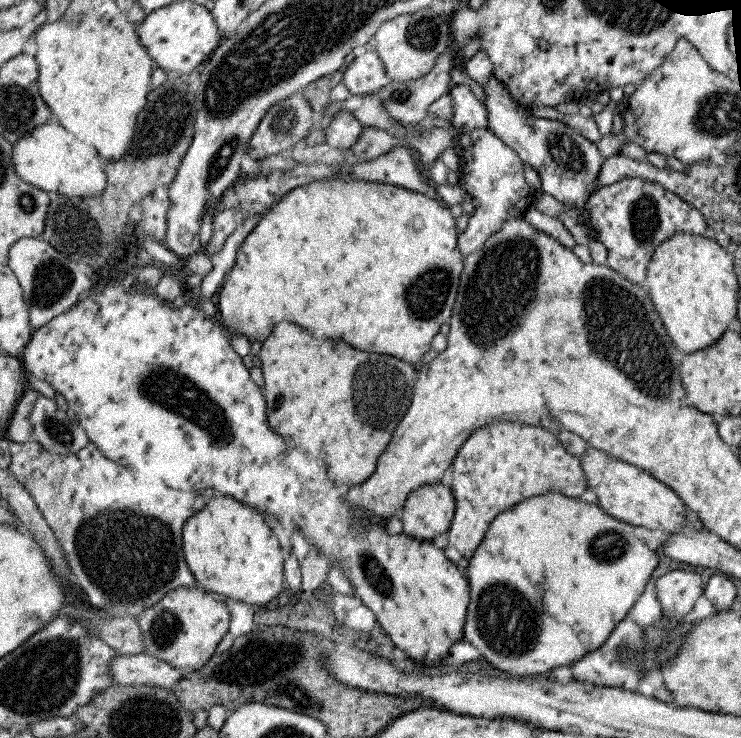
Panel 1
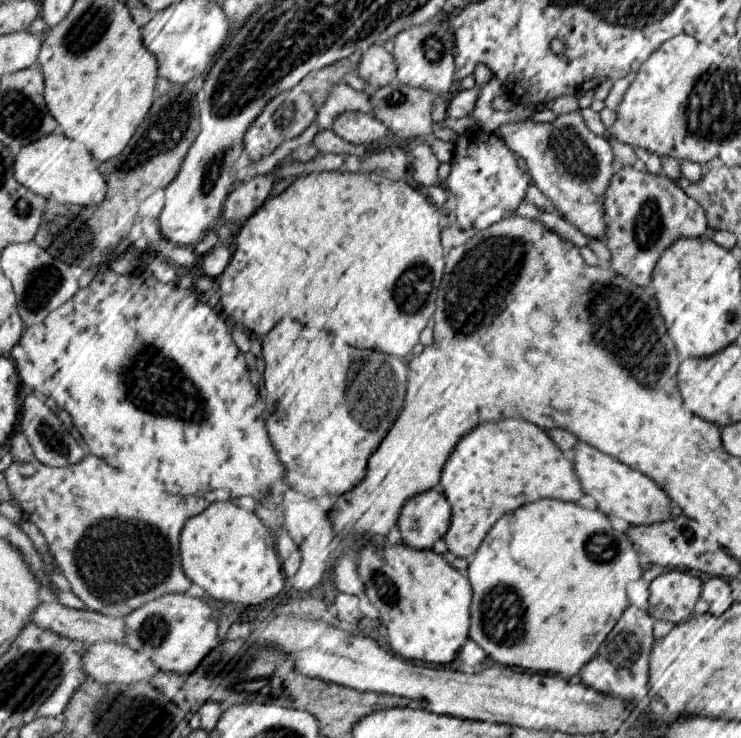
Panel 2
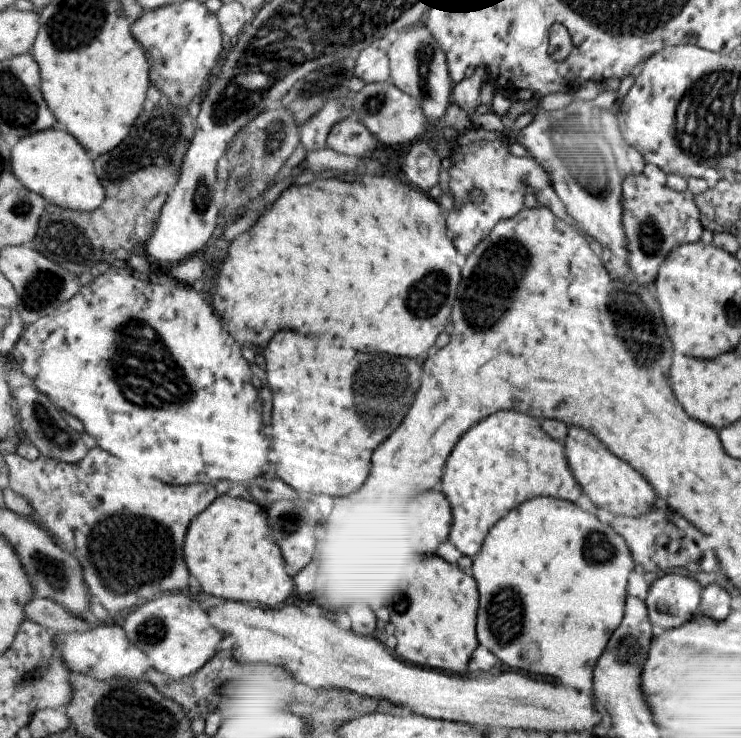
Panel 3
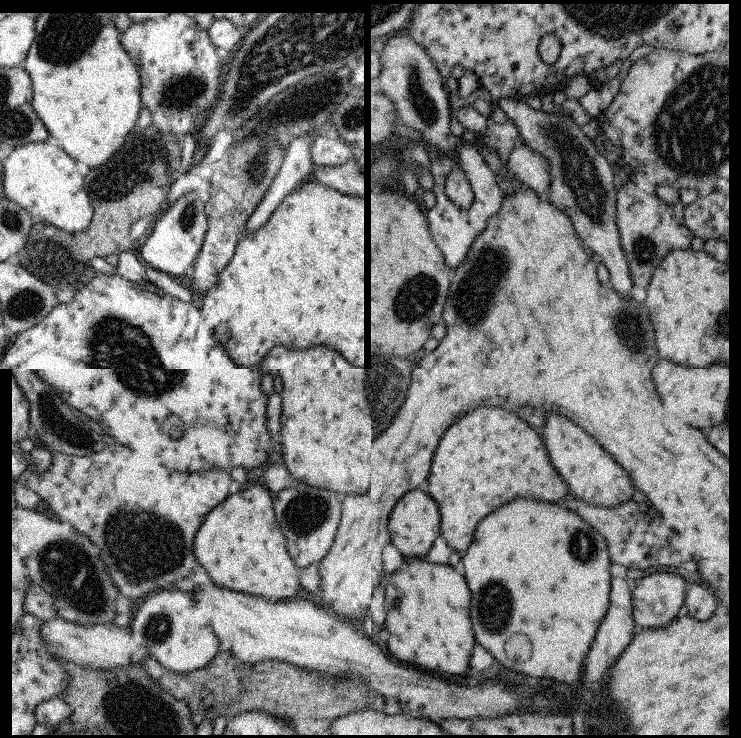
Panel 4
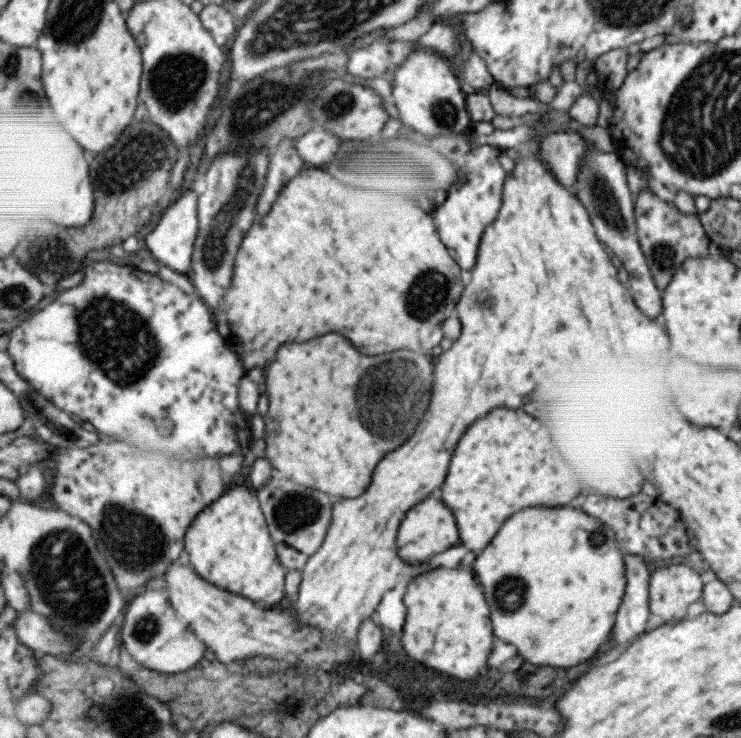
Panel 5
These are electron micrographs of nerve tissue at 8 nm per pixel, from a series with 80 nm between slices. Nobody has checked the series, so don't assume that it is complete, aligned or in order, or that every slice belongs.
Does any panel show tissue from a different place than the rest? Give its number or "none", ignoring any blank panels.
none

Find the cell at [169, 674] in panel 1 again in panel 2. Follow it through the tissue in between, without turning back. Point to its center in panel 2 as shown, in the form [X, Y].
[111, 663]

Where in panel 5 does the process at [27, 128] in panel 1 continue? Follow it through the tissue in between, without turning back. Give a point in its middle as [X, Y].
[20, 92]

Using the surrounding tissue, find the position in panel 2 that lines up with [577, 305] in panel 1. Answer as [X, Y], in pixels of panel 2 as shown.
[569, 305]

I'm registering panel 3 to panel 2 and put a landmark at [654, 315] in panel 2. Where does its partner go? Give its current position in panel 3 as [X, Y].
[653, 313]

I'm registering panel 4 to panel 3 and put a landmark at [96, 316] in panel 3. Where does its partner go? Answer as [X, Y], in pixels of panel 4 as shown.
[89, 329]

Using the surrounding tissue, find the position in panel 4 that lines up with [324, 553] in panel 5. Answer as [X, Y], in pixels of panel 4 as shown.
[335, 551]

